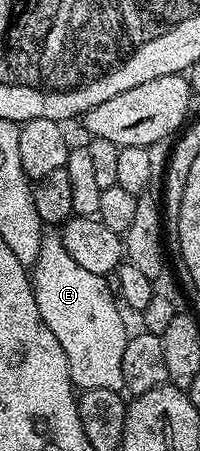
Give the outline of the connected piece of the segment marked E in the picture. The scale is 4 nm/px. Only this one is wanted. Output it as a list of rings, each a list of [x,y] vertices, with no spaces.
[[[55,230],[44,231],[41,238],[41,250],[37,254],[37,262],[33,269],[33,283],[37,310],[41,310],[41,318],[45,322],[45,326],[49,326],[49,330],[53,330],[57,342],[61,342],[61,350],[65,350],[72,384],[79,390],[100,388],[119,392],[123,388],[121,358],[125,358],[129,329],[123,325],[123,316],[119,313],[121,304],[112,285],[110,288],[104,277],[93,274],[93,270],[84,270],[80,264],[73,262],[69,250],[65,250],[62,235]]]

